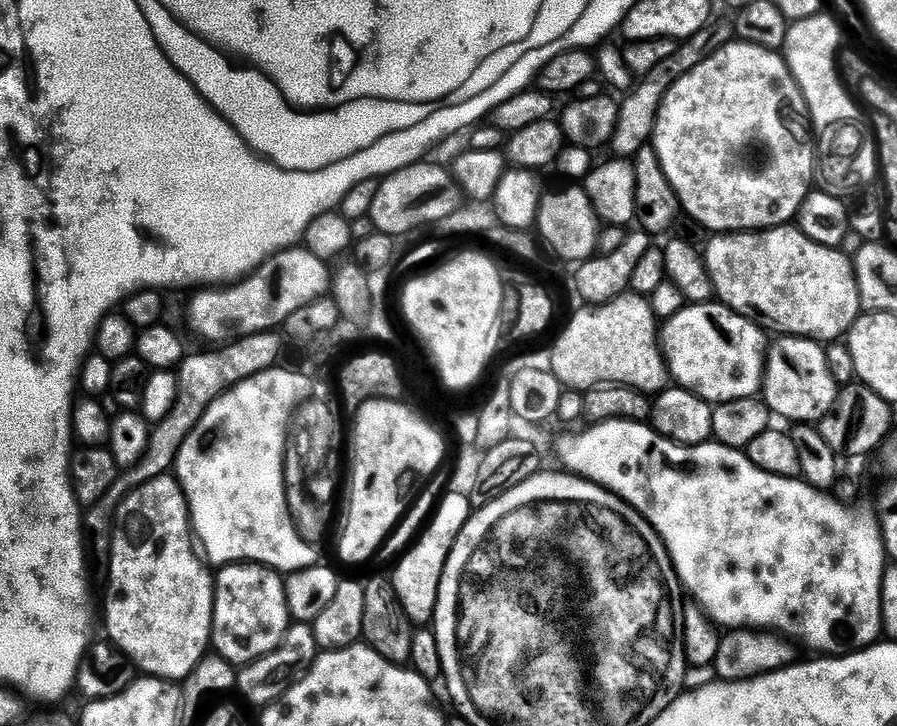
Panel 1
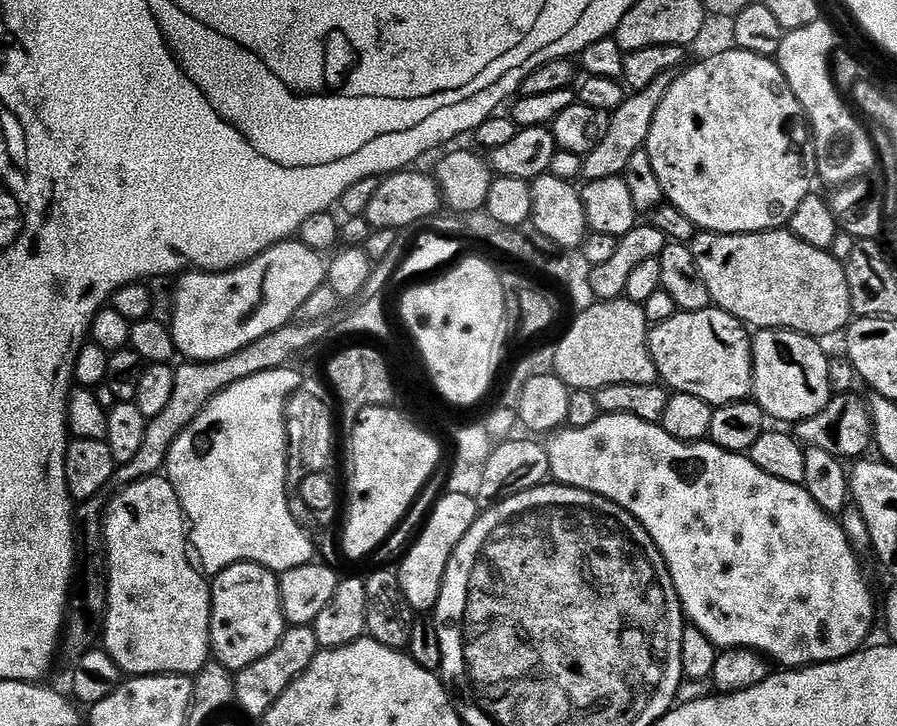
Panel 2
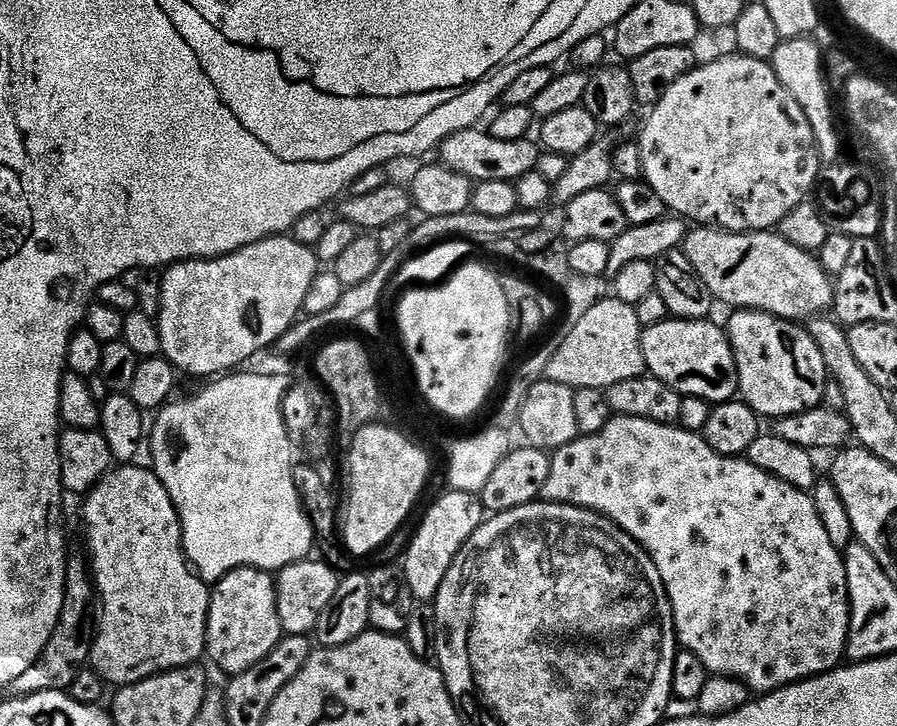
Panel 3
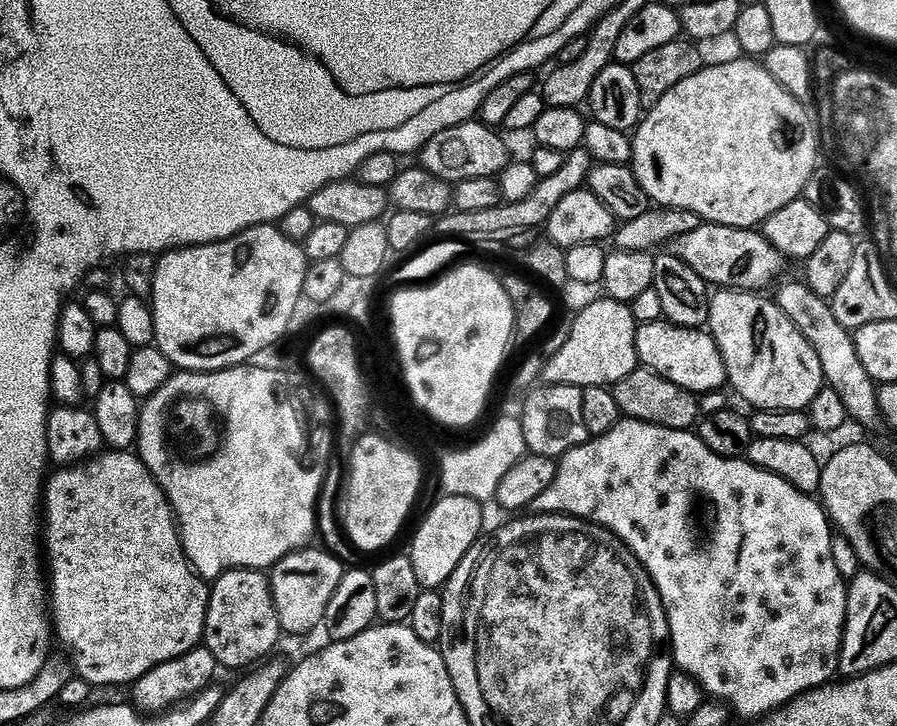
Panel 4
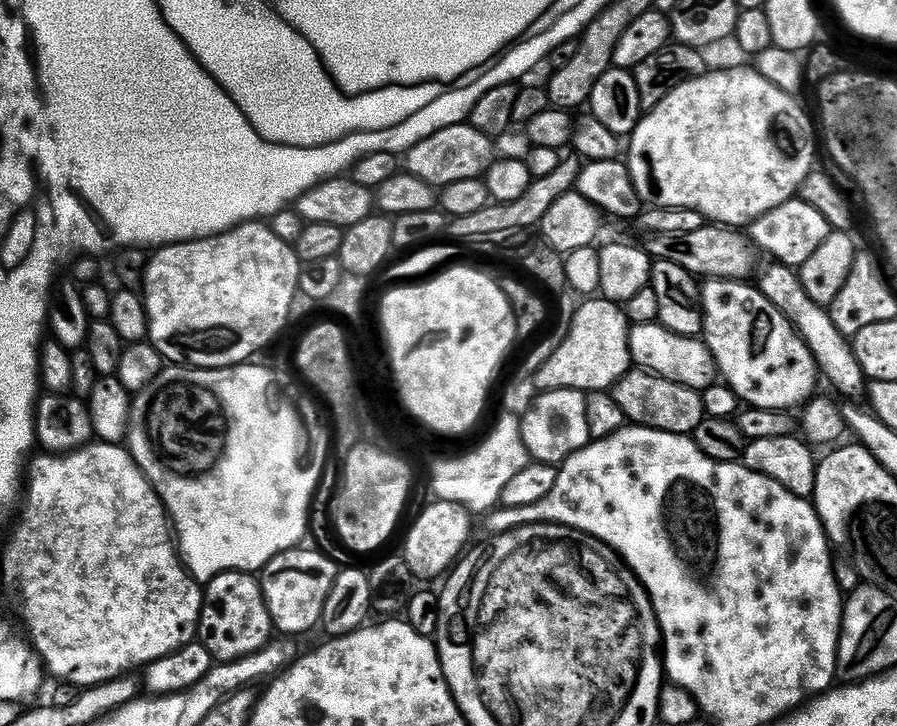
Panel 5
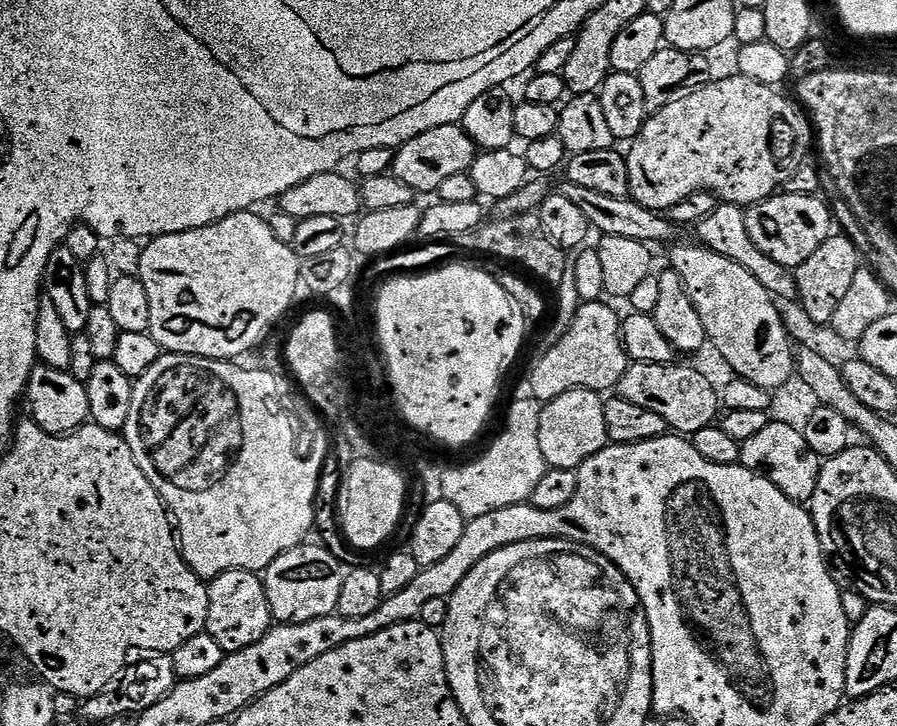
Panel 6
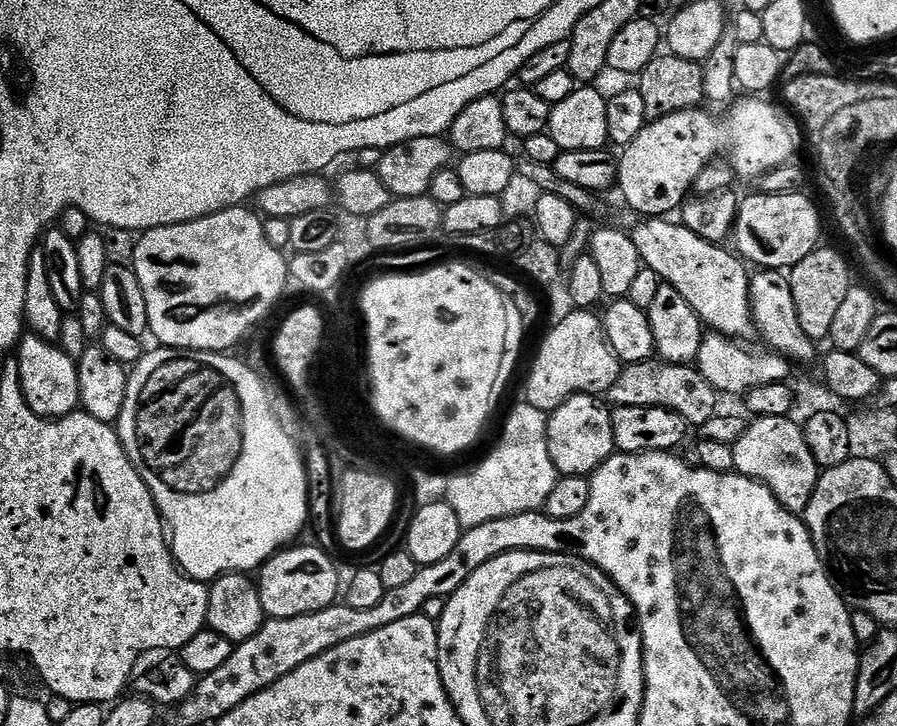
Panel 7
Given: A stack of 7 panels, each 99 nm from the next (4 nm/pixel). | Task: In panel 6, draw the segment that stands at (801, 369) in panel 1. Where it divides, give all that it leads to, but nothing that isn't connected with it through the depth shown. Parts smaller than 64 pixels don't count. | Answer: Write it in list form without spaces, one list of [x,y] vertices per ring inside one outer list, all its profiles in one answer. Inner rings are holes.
[[[677,243],[671,249],[673,252],[670,268],[682,278],[690,294],[690,302],[694,302],[698,318],[702,318],[702,326],[706,326],[711,347],[714,346],[720,351],[721,358],[736,371],[733,373],[739,379],[764,389],[781,389],[788,380],[793,379],[796,371],[796,352],[794,347],[792,348],[791,338],[788,337],[788,328],[784,325],[779,310],[776,309],[777,301],[771,292],[764,289],[762,282],[758,282],[758,278],[750,274],[750,270],[738,266],[730,258],[722,258],[722,254],[714,254],[699,243],[691,243]]]

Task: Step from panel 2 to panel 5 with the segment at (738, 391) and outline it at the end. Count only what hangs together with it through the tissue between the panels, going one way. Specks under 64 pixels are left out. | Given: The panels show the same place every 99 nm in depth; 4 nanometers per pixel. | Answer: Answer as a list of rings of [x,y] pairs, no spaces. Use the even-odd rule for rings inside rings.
[[[632,324],[628,333],[632,363],[637,368],[658,374],[662,378],[670,378],[670,382],[678,382],[691,388],[708,389],[718,376],[716,359],[703,339],[695,336],[674,334],[663,324]]]

